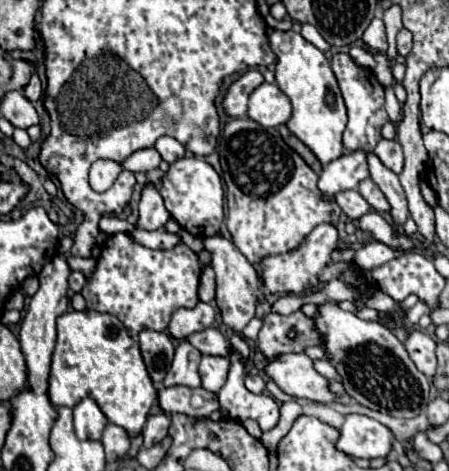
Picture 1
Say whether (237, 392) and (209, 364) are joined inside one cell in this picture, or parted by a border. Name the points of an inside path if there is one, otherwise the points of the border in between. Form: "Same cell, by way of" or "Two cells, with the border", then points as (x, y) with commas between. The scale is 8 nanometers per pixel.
Two cells, with the border (217, 394), (221, 390), (221, 387), (225, 385), (226, 380), (228, 379), (230, 369), (230, 361), (228, 357)

